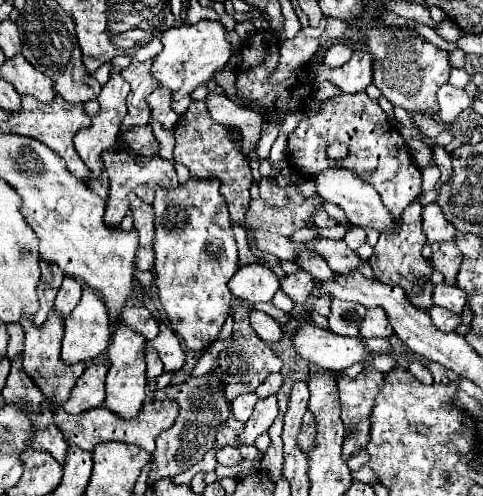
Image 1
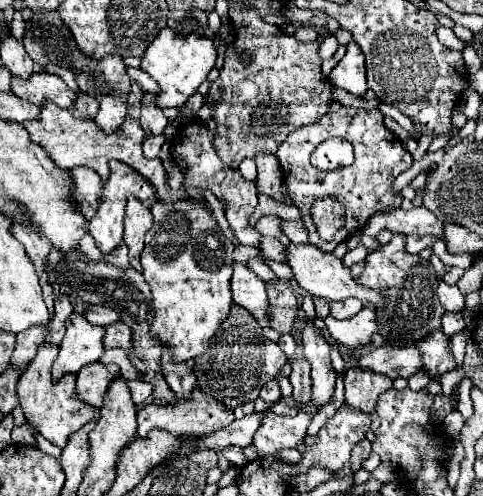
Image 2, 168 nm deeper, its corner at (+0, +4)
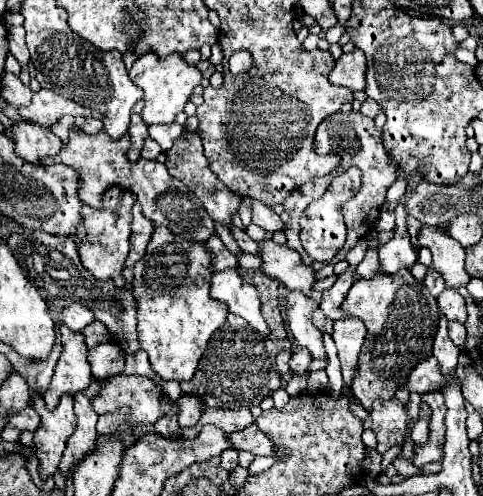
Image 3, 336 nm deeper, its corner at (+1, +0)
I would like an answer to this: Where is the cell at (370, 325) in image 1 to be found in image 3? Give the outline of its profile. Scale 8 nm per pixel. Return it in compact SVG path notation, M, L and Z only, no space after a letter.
M347 318L347 320L337 320L333 326L333 340L339 350L339 360L343 368L343 382L349 386L353 380L357 356L361 352L361 346L365 342L365 324L359 318Z

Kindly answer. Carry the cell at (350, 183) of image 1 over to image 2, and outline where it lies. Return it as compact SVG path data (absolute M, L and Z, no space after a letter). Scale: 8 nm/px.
M424 206L402 210L396 208L390 214L378 212L372 214L368 224L362 228L364 234L376 236L380 230L390 230L394 234L418 234L418 236L434 236L444 242L444 224Z

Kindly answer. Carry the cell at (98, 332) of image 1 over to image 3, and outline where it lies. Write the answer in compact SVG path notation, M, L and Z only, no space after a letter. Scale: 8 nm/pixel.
M65 324L59 328L61 340L63 340L63 352L59 356L59 362L55 366L55 374L51 378L49 390L45 390L43 398L49 410L53 410L59 402L59 398L69 392L75 394L91 384L91 364L87 360L89 348L85 344L85 336L81 332L69 330Z

